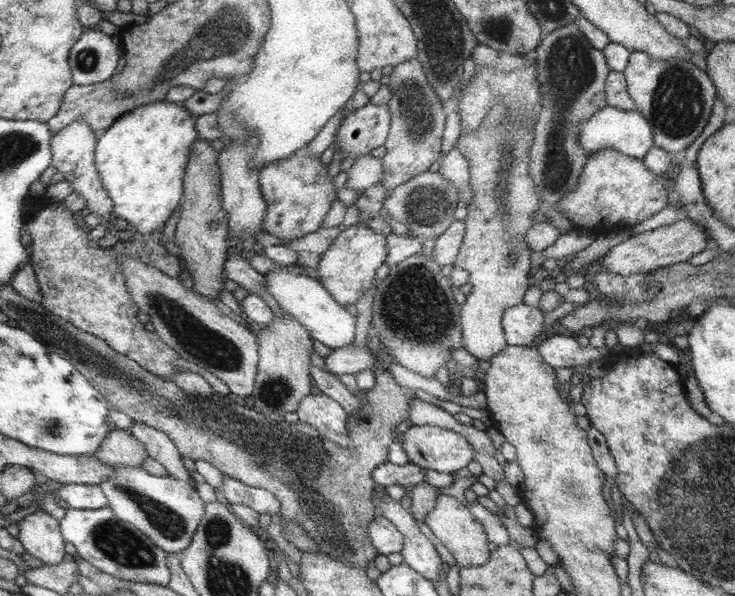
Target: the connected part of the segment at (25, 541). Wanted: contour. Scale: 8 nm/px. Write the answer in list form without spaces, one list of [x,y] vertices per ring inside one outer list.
[[[45,510],[35,511],[20,520],[17,525],[20,528],[20,542],[25,552],[29,552],[34,558],[42,560],[44,565],[58,565],[66,558],[64,551],[65,538],[61,534],[60,521],[52,517]]]

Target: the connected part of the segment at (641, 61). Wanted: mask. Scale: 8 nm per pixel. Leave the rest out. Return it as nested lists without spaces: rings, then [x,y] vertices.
[[[632,51],[628,66],[624,69],[627,91],[636,105],[635,110],[643,113],[653,124],[654,146],[671,155],[688,148],[702,134],[713,112],[717,86],[713,79],[692,61],[654,60],[648,53]]]

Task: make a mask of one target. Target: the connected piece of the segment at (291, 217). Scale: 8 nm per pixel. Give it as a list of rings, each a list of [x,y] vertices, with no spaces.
[[[296,154],[264,166],[259,176],[262,196],[266,201],[266,216],[262,220],[262,230],[288,242],[304,237],[320,229],[320,222],[336,200],[334,184],[326,172],[320,170],[320,162],[300,162]]]

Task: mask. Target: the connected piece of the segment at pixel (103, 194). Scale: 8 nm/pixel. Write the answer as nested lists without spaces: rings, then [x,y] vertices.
[[[74,120],[64,130],[53,135],[53,162],[51,165],[64,174],[66,182],[70,182],[74,187],[74,193],[84,196],[84,200],[88,202],[86,208],[92,214],[100,216],[100,226],[104,226],[104,232],[108,233],[108,226],[110,226],[108,218],[113,213],[114,204],[100,180],[100,174],[98,174],[95,164],[96,143],[98,143],[99,136],[98,132],[92,132],[92,128],[84,120]]]

